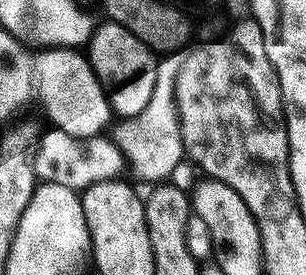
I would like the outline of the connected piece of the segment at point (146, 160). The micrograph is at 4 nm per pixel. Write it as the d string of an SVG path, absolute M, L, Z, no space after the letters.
M161 72L157 76L157 84L153 88L153 96L149 100L149 104L145 104L145 108L136 116L118 123L120 126L114 127L114 141L120 150L123 151L123 157L137 173L142 174L145 178L159 178L155 180L167 180L171 173L179 166L179 161L184 161L185 147L183 139L179 133L179 108L175 104L175 79L170 73Z

